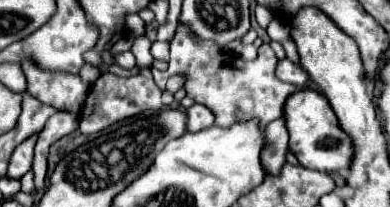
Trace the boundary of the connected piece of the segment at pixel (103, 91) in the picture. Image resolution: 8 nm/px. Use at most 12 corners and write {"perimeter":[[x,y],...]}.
{"perimeter":[[150,68],[104,74],[80,112],[82,134],[162,108]]}

